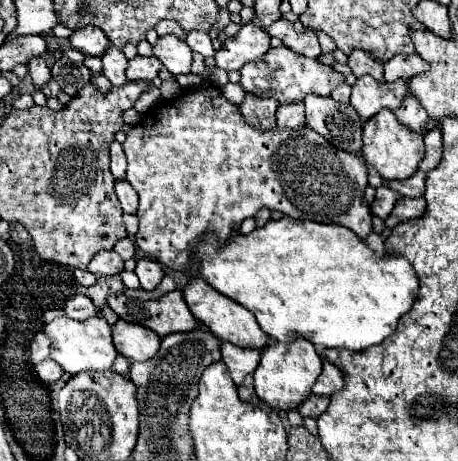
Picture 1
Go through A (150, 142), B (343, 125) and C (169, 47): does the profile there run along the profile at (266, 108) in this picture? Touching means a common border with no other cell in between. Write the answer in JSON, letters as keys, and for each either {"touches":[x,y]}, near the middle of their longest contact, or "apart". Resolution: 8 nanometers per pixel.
{"A":{"touches":[250,123]},"B":"apart","C":"apart"}

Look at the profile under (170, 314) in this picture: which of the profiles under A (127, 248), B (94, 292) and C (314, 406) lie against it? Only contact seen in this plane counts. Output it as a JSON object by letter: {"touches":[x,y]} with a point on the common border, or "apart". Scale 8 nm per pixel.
{"A":"apart","B":{"touches":[111,294]},"C":"apart"}

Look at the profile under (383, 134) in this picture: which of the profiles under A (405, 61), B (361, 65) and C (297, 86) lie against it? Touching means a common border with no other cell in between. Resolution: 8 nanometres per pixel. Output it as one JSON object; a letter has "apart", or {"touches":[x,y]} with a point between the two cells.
{"A":"apart","B":"apart","C":"apart"}

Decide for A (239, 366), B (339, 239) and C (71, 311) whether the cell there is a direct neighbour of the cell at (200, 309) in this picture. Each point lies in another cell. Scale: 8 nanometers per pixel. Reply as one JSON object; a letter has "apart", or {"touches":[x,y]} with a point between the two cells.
{"A":{"touches":[240,346]},"B":{"touches":[236,302]},"C":"apart"}

